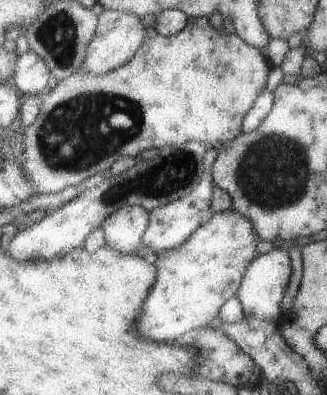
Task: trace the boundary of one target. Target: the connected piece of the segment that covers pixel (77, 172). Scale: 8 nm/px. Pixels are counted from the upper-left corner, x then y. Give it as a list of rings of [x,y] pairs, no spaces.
[[[189,17],[187,26],[176,35],[165,36],[157,35],[145,39],[144,46],[137,51],[137,54],[123,66],[109,71],[105,75],[96,75],[87,71],[76,72],[73,76],[62,80],[57,86],[45,96],[41,105],[38,117],[24,130],[24,155],[26,158],[24,164],[25,176],[29,179],[29,184],[34,188],[34,195],[51,194],[61,192],[67,187],[80,185],[87,179],[95,176],[97,173],[105,173],[109,168],[123,156],[129,156],[133,159],[139,157],[141,152],[151,150],[151,148],[162,149],[167,145],[180,145],[189,141],[203,141],[206,144],[220,142],[225,144],[230,140],[236,139],[241,134],[241,124],[243,118],[249,114],[253,108],[255,100],[259,98],[265,90],[267,78],[271,74],[270,64],[261,49],[250,45],[242,36],[238,34],[226,34],[221,28],[215,29],[209,23],[209,17]]]

